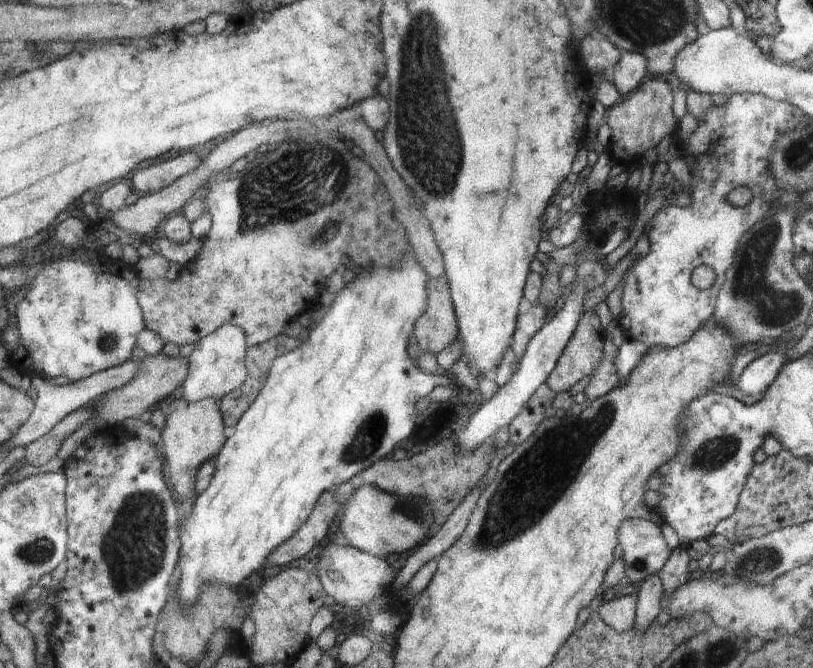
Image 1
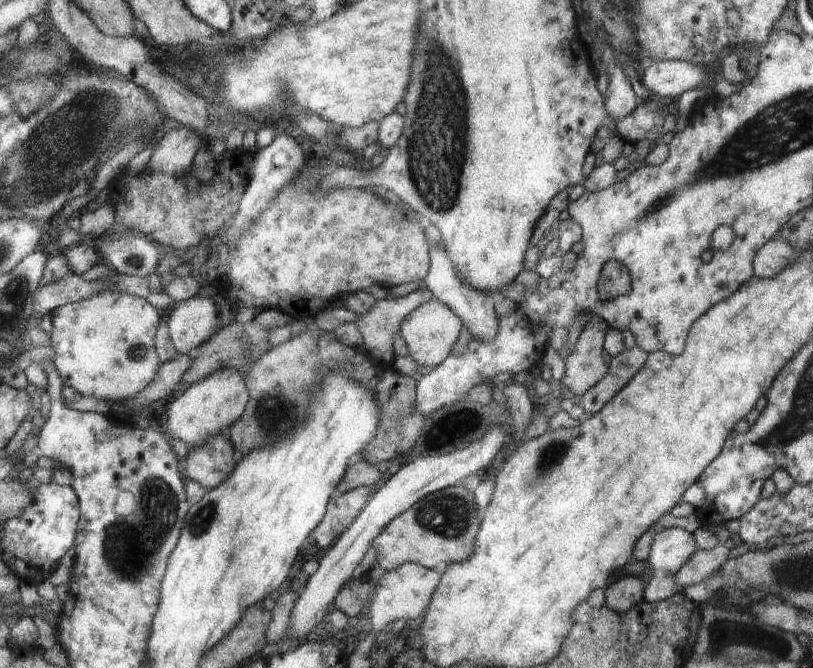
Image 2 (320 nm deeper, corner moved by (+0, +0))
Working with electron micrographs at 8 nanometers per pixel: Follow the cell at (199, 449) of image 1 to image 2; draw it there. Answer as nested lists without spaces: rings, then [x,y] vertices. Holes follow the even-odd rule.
[[[219,433],[209,443],[189,450],[183,461],[189,481],[196,481],[210,490],[225,483],[233,475],[236,454],[232,450],[232,444],[222,438],[224,435]]]

